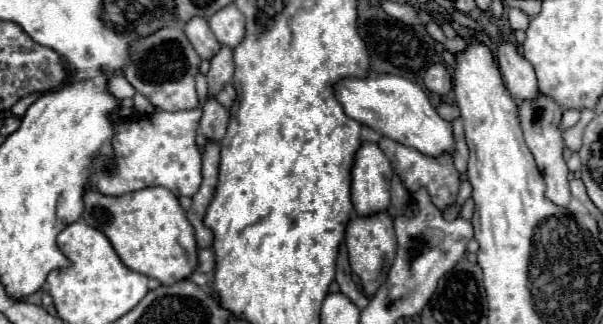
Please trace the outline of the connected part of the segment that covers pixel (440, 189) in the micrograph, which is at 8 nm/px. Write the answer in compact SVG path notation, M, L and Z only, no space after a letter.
M381 138L379 148L387 154L387 158L391 160L395 172L401 176L403 186L409 192L417 192L419 188L427 188L427 192L431 196L431 202L439 210L445 210L451 204L455 204L455 200L459 196L459 172L453 166L453 156L451 154L445 152L441 156L427 156L427 154L423 154L423 152L419 152L415 148L403 146L403 144L399 144L399 142L391 140L391 138Z

